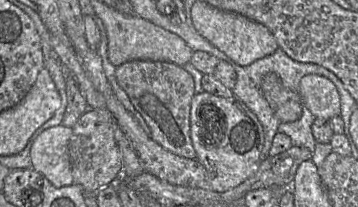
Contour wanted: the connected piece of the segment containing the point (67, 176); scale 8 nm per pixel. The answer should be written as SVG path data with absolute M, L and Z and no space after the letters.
M64 125L43 131L30 149L31 168L57 188L74 184L69 156L72 129Z

